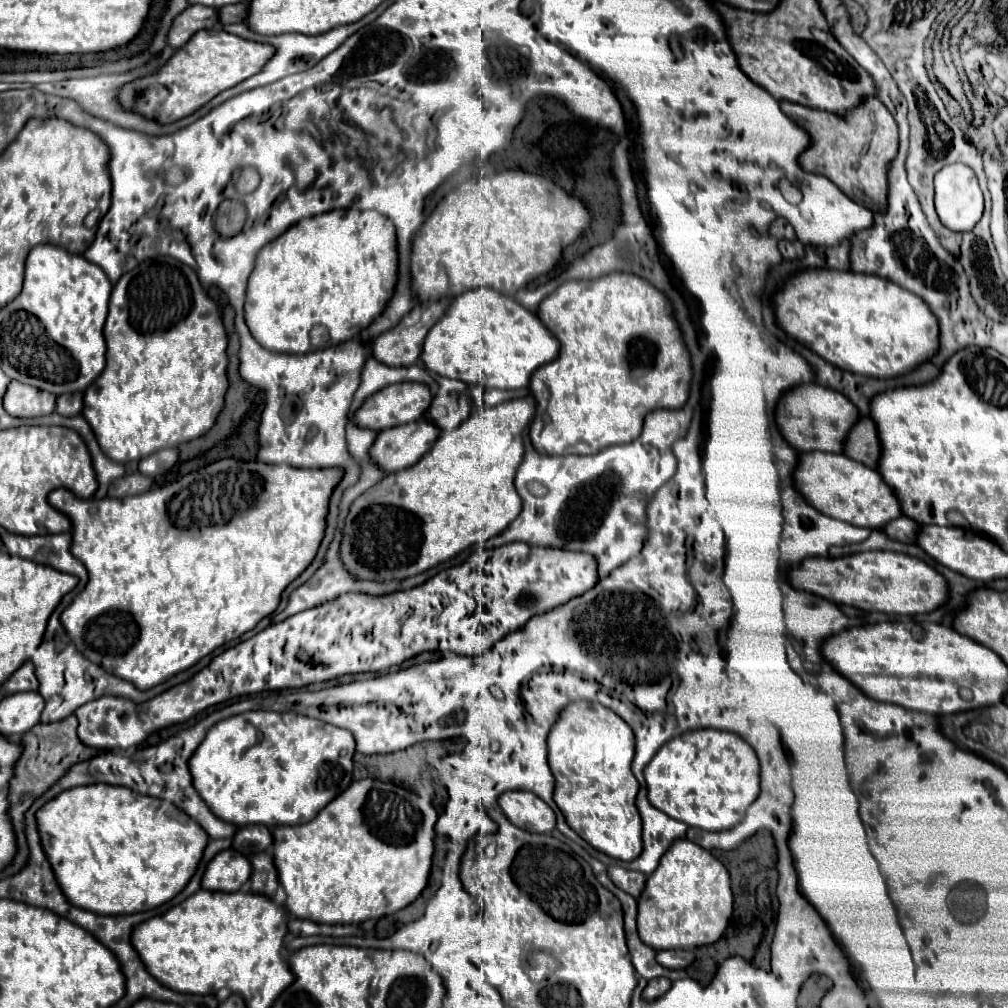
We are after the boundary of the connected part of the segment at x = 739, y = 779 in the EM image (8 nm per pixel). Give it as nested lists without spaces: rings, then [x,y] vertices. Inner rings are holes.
[[[687,731],[667,741],[643,771],[649,803],[665,815],[705,831],[735,827],[759,795],[755,751],[729,731]]]

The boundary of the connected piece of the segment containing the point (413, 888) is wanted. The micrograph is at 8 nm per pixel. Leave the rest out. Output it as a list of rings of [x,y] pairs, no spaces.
[[[363,779],[363,781],[355,781],[349,785],[349,789],[345,789],[339,797],[335,797],[329,805],[325,805],[325,809],[321,809],[321,813],[317,813],[317,817],[305,825],[293,825],[293,827],[277,827],[273,831],[273,857],[275,857],[275,867],[279,873],[279,885],[285,889],[285,911],[293,917],[301,917],[307,921],[317,921],[317,923],[327,923],[327,925],[349,925],[349,923],[363,923],[367,919],[379,919],[383,915],[391,915],[403,907],[407,907],[409,903],[413,903],[419,893],[425,889],[427,885],[427,877],[431,871],[431,857],[433,857],[433,825],[437,821],[437,813],[431,805],[431,801],[425,801],[421,797],[417,797],[413,791],[393,785],[393,783],[383,783],[383,781],[375,781],[375,779]]]

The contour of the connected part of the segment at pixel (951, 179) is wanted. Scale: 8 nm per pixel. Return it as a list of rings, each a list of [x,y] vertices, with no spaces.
[[[953,163],[935,175],[935,209],[941,223],[955,233],[967,233],[977,225],[983,215],[983,193],[977,185],[975,173],[967,165]]]

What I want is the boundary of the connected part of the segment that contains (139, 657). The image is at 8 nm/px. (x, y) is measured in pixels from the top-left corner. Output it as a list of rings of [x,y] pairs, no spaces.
[[[221,459],[165,487],[157,487],[147,493],[131,495],[123,499],[107,499],[107,497],[105,499],[79,499],[67,489],[51,491],[47,497],[49,503],[57,507],[63,515],[67,515],[71,521],[71,535],[73,535],[71,553],[75,553],[75,557],[85,565],[89,573],[89,585],[85,585],[85,589],[75,597],[75,601],[61,613],[61,625],[65,633],[69,635],[73,645],[79,647],[77,651],[83,657],[87,657],[89,661],[95,661],[107,673],[133,683],[141,691],[147,691],[167,681],[169,677],[177,675],[179,671],[193,667],[199,659],[203,659],[217,647],[233,639],[239,639],[243,633],[251,631],[263,617],[275,611],[283,589],[305,571],[305,567],[313,561],[317,553],[317,547],[325,531],[329,495],[333,487],[339,483],[339,479],[341,479],[341,473],[337,469],[295,469],[287,465],[265,465],[265,463],[255,463],[255,461],[245,463],[245,469],[243,469],[243,463],[239,463],[237,459]]]

